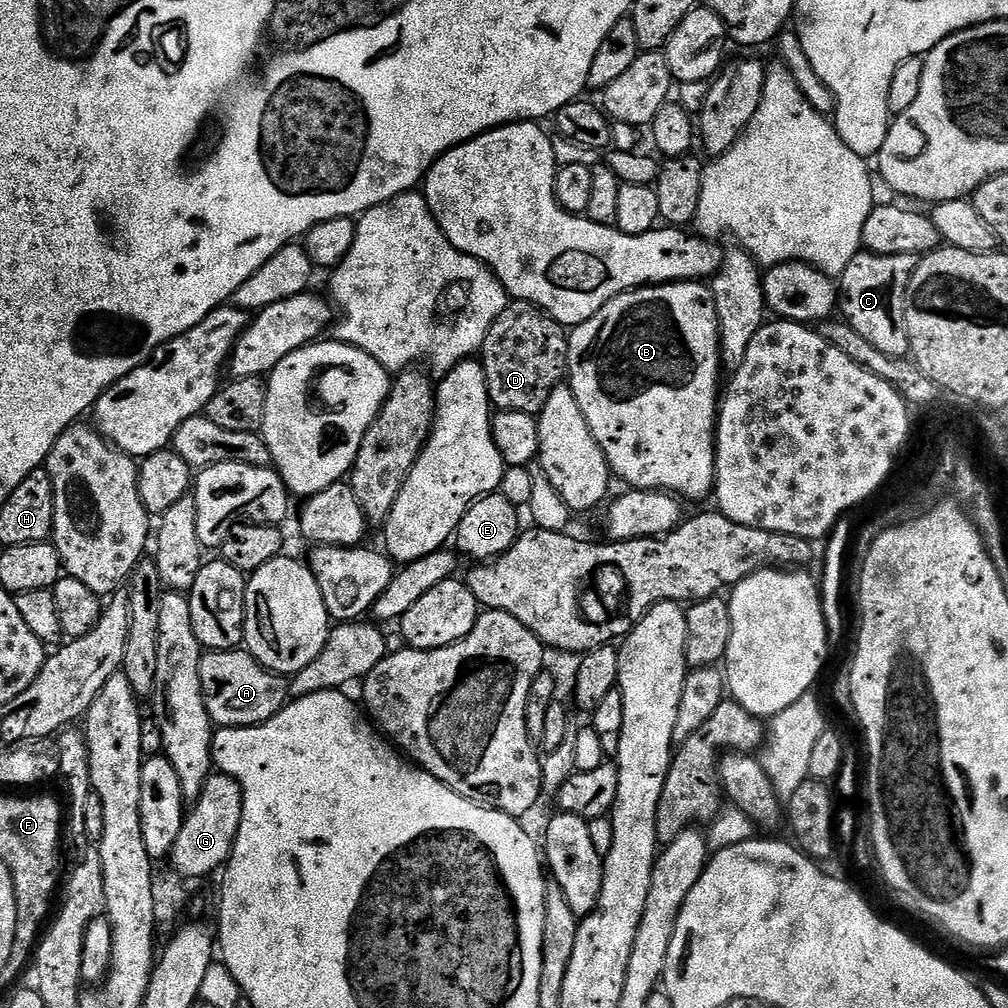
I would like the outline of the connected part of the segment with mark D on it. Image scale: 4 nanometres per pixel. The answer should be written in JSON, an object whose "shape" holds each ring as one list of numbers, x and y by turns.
{"shape":[[512,302,509,303,506,310,502,310,502,314,499,318,492,323,492,328,488,331,488,337,484,339,484,347,482,349,482,363,484,366,484,373,486,374,486,382,488,383,488,398,489,401,501,412,530,412,533,414,539,414,549,407,550,401,548,400,552,396,552,391,560,384,560,379,565,379,568,371,568,342,570,339,565,325,559,324,553,316,549,316,543,308,536,307,535,304,527,302]]}

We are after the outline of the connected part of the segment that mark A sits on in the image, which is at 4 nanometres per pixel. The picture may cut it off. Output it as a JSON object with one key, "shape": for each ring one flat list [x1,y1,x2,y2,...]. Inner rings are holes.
{"shape":[[208,650,200,657,200,677,206,710,220,728,253,728,284,709,290,700,285,677,263,668,246,650]]}

